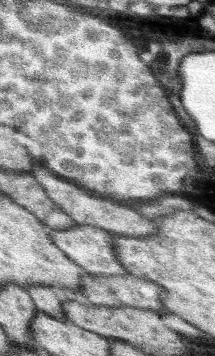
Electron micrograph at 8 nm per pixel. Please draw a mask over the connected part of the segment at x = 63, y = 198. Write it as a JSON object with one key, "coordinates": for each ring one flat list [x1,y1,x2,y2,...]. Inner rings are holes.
{"coordinates":[[35,167,31,173,44,187,45,193,51,198,59,208,61,208,69,217,75,220,75,223,99,227,102,230,112,232,116,235,125,235,129,237,149,237,157,231,157,224,149,218,142,216,133,207,129,205,121,204,120,202,109,201,109,199,103,199,101,196,94,195,65,179,61,179,59,176,49,173,46,167]]}

